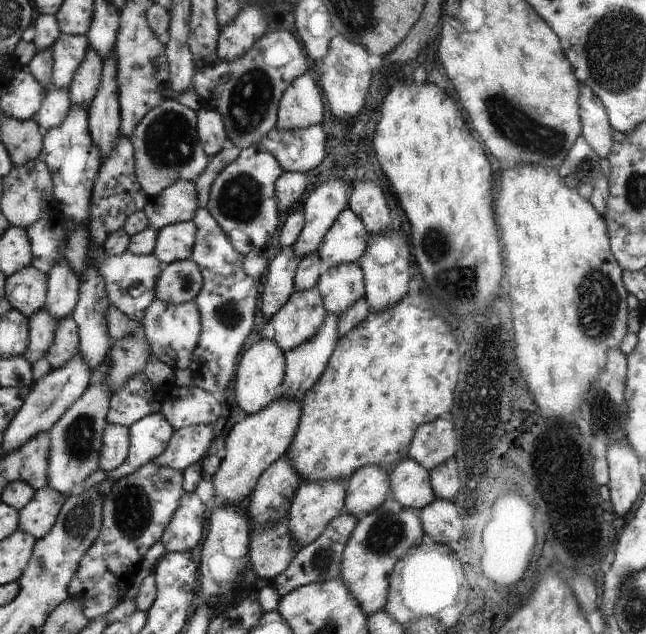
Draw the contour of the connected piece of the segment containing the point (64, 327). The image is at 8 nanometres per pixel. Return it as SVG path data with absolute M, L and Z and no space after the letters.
M75 316L60 320L54 346L46 354L52 368L56 370L64 368L70 360L74 360L78 352L81 352L81 344L80 325Z

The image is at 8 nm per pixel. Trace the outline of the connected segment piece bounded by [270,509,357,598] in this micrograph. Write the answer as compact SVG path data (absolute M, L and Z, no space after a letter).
M345 509L339 516L336 516L328 523L326 530L312 544L308 544L308 546L299 550L295 560L291 562L288 569L284 570L284 573L280 574L279 577L270 581L271 587L276 590L280 598L301 586L310 583L326 582L326 580L341 577L341 556L356 526L356 521L357 519Z

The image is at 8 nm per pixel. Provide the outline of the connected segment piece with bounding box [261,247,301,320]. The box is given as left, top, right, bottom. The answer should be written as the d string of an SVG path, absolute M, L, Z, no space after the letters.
M283 247L280 254L269 263L261 304L266 320L271 319L295 291L294 278L300 259L292 247Z

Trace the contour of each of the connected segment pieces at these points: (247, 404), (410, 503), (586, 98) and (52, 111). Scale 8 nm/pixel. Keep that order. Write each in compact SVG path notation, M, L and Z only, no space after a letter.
M261 339L250 346L240 360L239 372L236 373L235 399L239 407L249 414L256 414L267 408L271 402L283 396L283 381L286 373L286 353L273 340Z
M404 458L396 464L392 469L391 482L393 497L403 506L422 510L435 501L430 472L412 458Z
M586 84L580 88L579 111L582 113L582 137L599 159L608 158L614 145L610 120L602 100Z
M55 86L48 94L48 98L44 100L42 110L36 119L47 132L56 126L62 126L74 106L70 90L60 90L58 86Z

